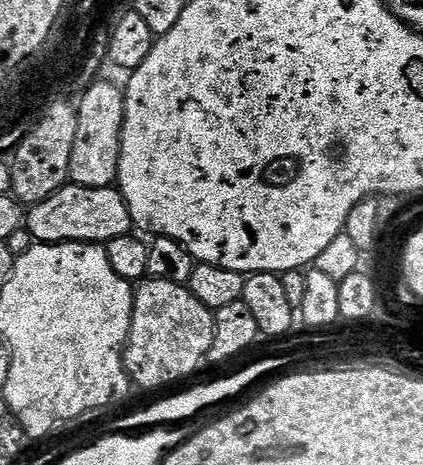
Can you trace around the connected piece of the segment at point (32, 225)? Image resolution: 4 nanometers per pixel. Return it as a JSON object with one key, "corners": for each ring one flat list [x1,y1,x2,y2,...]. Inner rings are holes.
{"corners":[[68,183,56,195,29,206,24,229,35,242,59,245,65,241,105,243,120,239,131,232,132,222,126,201,117,188,93,189]]}

